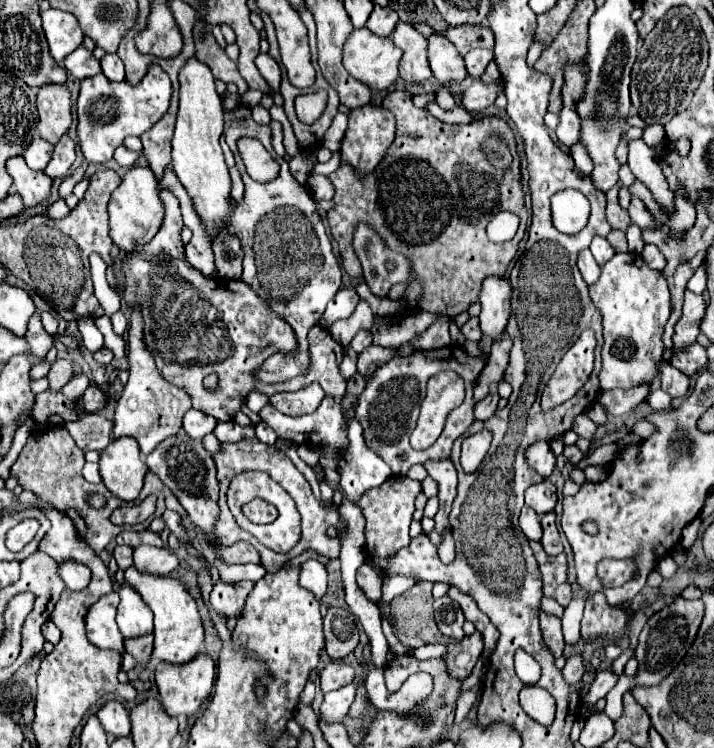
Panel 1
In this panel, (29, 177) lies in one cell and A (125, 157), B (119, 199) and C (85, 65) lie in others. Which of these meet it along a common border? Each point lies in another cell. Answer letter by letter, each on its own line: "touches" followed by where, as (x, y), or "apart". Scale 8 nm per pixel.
A: apart
B: apart
C: apart

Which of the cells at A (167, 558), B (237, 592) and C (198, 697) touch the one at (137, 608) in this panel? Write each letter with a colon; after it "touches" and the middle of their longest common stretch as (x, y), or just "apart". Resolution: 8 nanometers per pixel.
A: apart
B: apart
C: apart

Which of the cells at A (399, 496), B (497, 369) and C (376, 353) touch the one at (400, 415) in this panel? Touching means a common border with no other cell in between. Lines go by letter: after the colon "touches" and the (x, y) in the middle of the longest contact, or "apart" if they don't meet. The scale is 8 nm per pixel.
A: touches (399, 475)
B: touches (474, 383)
C: touches (380, 367)

